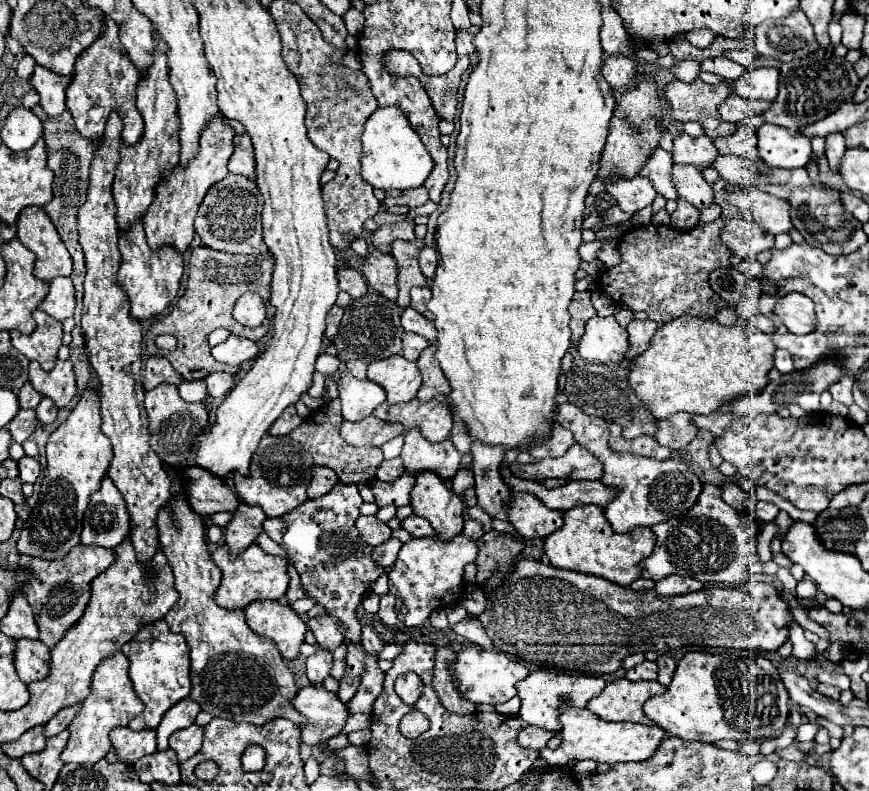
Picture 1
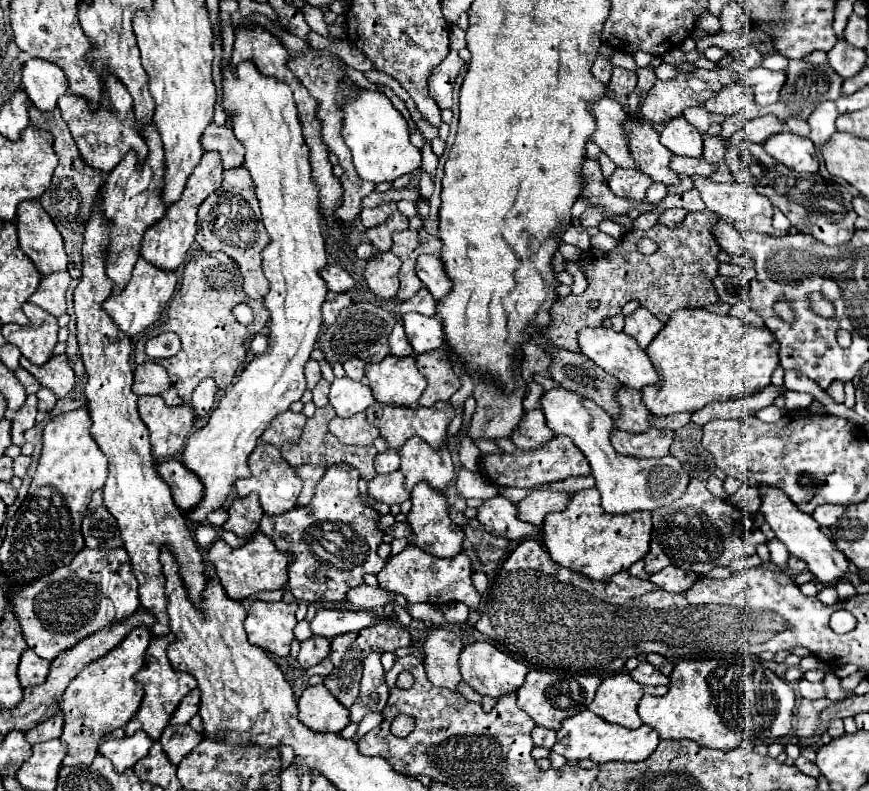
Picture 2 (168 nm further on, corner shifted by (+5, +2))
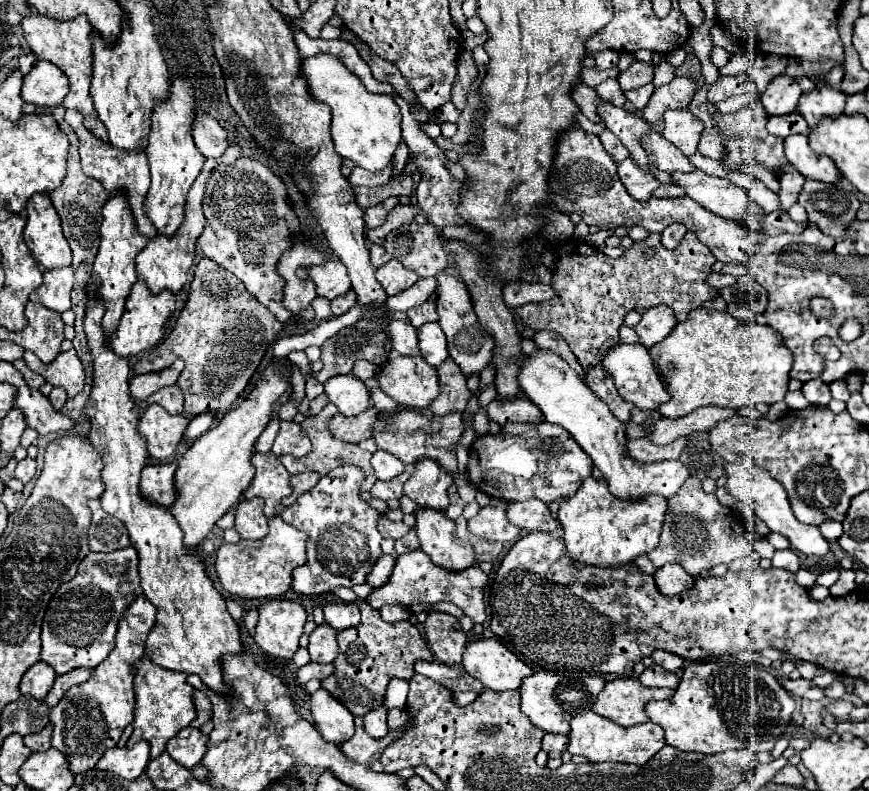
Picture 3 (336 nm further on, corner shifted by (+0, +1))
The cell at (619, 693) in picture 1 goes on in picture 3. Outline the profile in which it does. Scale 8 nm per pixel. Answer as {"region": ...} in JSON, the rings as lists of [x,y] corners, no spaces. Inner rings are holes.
{"region":[[[615,678],[607,682],[603,692],[597,696],[593,710],[621,726],[635,726],[649,720],[645,714],[647,702],[667,700],[671,696],[671,688],[647,688],[637,678]]]}

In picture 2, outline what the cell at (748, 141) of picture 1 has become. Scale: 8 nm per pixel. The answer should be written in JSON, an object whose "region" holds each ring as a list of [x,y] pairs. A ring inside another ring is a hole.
{"region":[[[766,115],[766,117],[758,117],[758,119],[752,119],[750,123],[746,123],[742,127],[742,131],[734,133],[730,139],[728,139],[728,145],[738,145],[742,141],[752,141],[752,143],[764,143],[770,135],[776,135],[784,131],[784,123],[780,123],[778,119],[774,119],[772,115]]]}

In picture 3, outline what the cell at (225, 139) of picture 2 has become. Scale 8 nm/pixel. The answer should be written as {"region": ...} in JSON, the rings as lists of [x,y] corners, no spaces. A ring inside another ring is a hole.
{"region":[[[197,110],[191,126],[193,140],[205,158],[219,158],[227,150],[227,132],[209,114]]]}

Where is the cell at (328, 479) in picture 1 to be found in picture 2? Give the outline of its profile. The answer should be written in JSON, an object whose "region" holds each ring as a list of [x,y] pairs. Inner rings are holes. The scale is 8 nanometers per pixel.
{"region":[[[298,465],[296,467],[296,473],[302,477],[304,481],[304,487],[302,487],[302,493],[298,497],[298,505],[306,505],[310,503],[310,499],[314,497],[314,491],[316,491],[316,485],[320,483],[322,475],[326,473],[326,469],[318,467],[318,465]]]}

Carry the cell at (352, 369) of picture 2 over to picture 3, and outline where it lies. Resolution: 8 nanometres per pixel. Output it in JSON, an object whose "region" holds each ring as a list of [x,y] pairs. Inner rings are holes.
{"region":[[[355,360],[355,364],[353,364],[353,372],[351,372],[355,378],[359,378],[359,380],[369,380],[369,378],[373,378],[373,374],[375,374],[375,364],[371,364],[371,362],[367,362],[367,360]]]}

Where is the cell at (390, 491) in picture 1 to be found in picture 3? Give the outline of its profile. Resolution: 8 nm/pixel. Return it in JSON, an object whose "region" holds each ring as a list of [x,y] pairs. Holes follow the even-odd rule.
{"region":[[[403,472],[401,476],[389,480],[389,482],[375,482],[373,488],[369,490],[369,494],[373,498],[381,498],[381,500],[391,500],[391,498],[401,498],[403,496],[403,484],[409,480],[411,472]]]}

